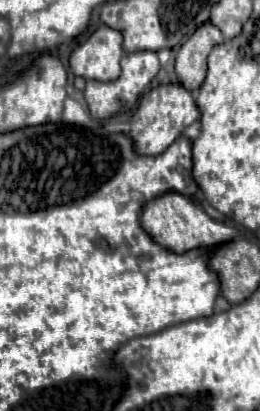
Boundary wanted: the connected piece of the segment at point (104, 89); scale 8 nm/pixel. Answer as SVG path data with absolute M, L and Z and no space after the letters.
M130 53L122 57L122 75L116 81L86 81L84 97L88 103L88 109L92 117L96 119L108 119L116 115L122 109L130 109L138 97L144 93L144 89L150 85L150 81L156 77L160 65L158 65L158 55L156 53Z

